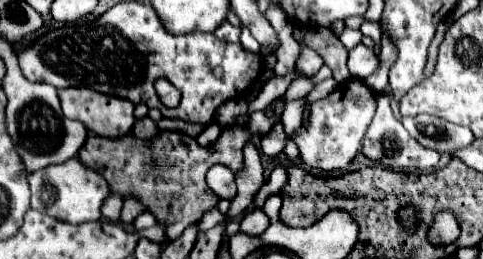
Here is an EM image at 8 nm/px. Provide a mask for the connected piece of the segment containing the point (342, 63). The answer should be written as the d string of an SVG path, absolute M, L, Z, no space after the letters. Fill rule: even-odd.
M326 27L310 29L304 35L304 45L314 49L324 59L324 65L328 65L332 69L332 77L338 83L344 83L352 77L352 75L348 75L348 67L346 67L348 51L342 47L338 37L330 29L326 29Z

